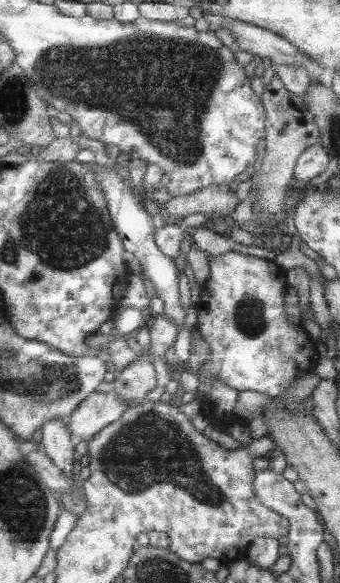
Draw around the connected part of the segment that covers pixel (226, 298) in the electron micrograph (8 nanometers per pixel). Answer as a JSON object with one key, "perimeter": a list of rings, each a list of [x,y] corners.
{"perimeter":[[[232,250],[209,256],[207,260],[210,274],[201,286],[200,298],[195,308],[196,325],[209,342],[212,354],[199,371],[196,398],[211,402],[210,391],[215,380],[221,380],[222,384],[233,386],[240,391],[257,391],[271,398],[284,395],[305,372],[315,369],[320,358],[317,354],[317,340],[306,333],[303,323],[295,326],[287,319],[285,291],[289,286],[285,281],[285,270],[273,260]]]}

